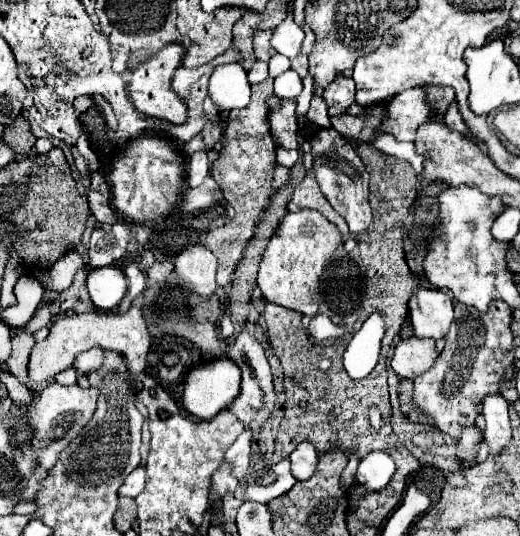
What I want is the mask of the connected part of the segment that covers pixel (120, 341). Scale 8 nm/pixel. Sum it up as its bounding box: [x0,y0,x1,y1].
[27,306,151,384]

